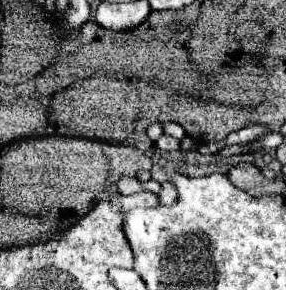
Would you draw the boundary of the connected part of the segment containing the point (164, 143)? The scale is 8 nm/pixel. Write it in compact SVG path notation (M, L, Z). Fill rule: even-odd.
M163 134L163 136L155 142L155 146L157 146L161 152L173 152L173 150L179 150L179 140L173 138L173 136Z

